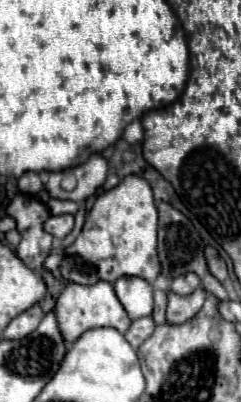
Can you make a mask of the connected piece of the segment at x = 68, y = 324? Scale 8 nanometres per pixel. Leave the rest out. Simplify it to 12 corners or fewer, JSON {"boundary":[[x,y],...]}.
{"boundary":[[68,283],[54,311],[66,345],[88,329],[126,333],[112,283]]}

